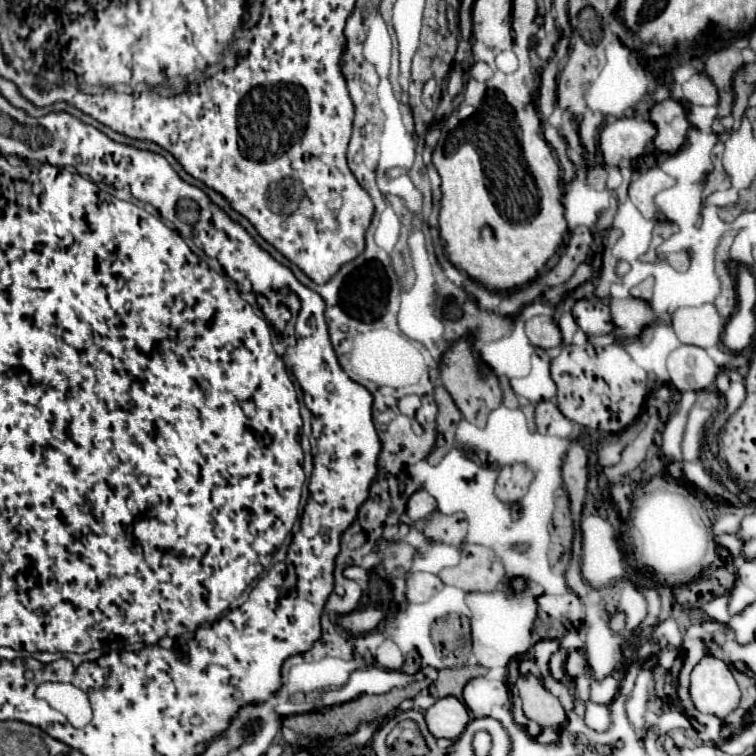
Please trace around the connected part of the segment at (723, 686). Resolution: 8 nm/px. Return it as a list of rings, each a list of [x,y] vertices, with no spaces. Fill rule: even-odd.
[[[706,654],[690,674],[690,696],[700,712],[726,718],[738,706],[740,690],[728,664]]]

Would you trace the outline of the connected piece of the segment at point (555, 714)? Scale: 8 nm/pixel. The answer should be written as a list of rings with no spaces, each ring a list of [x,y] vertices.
[[[534,674],[518,678],[516,686],[522,698],[522,710],[528,718],[536,720],[540,726],[558,726],[566,720],[560,700],[546,690]]]

